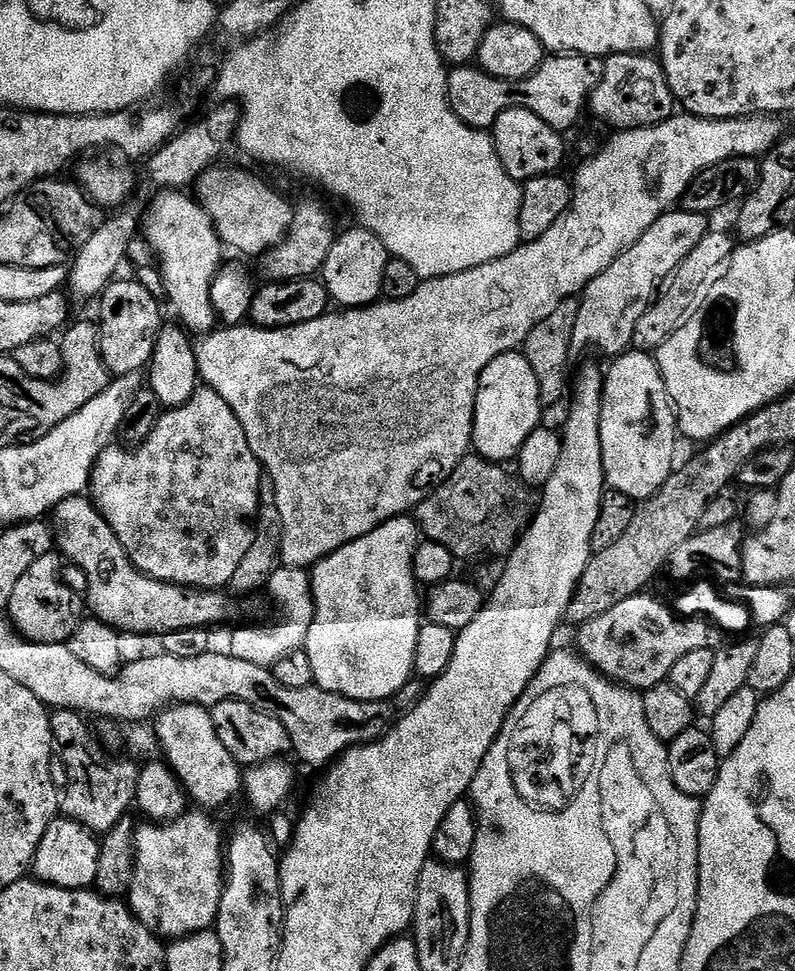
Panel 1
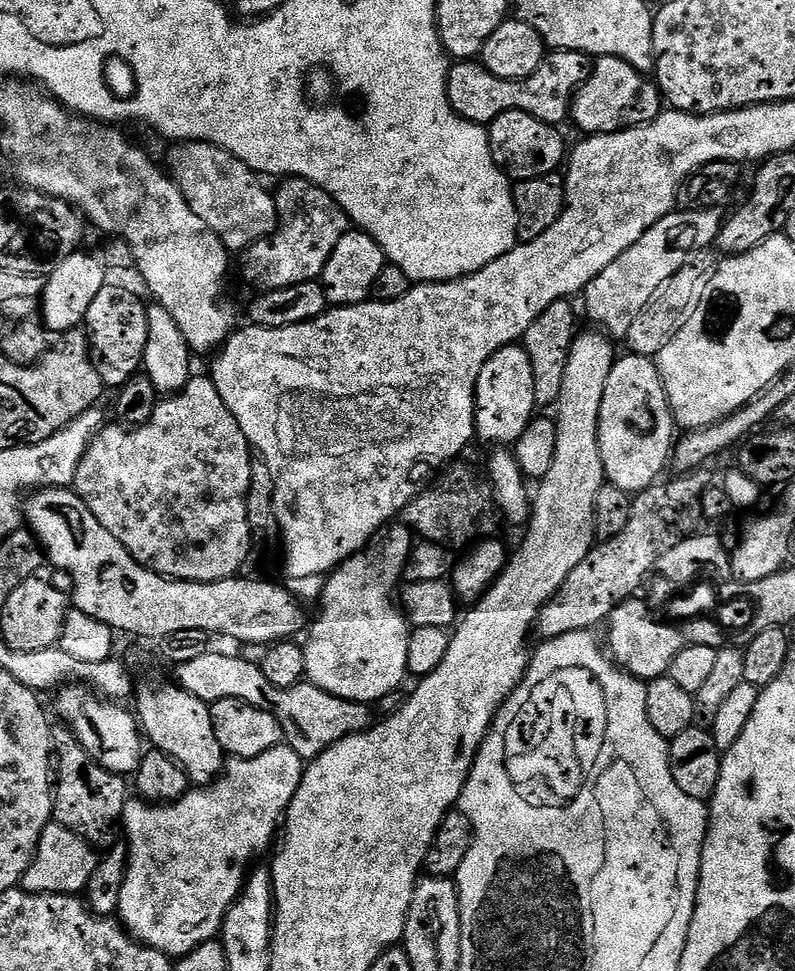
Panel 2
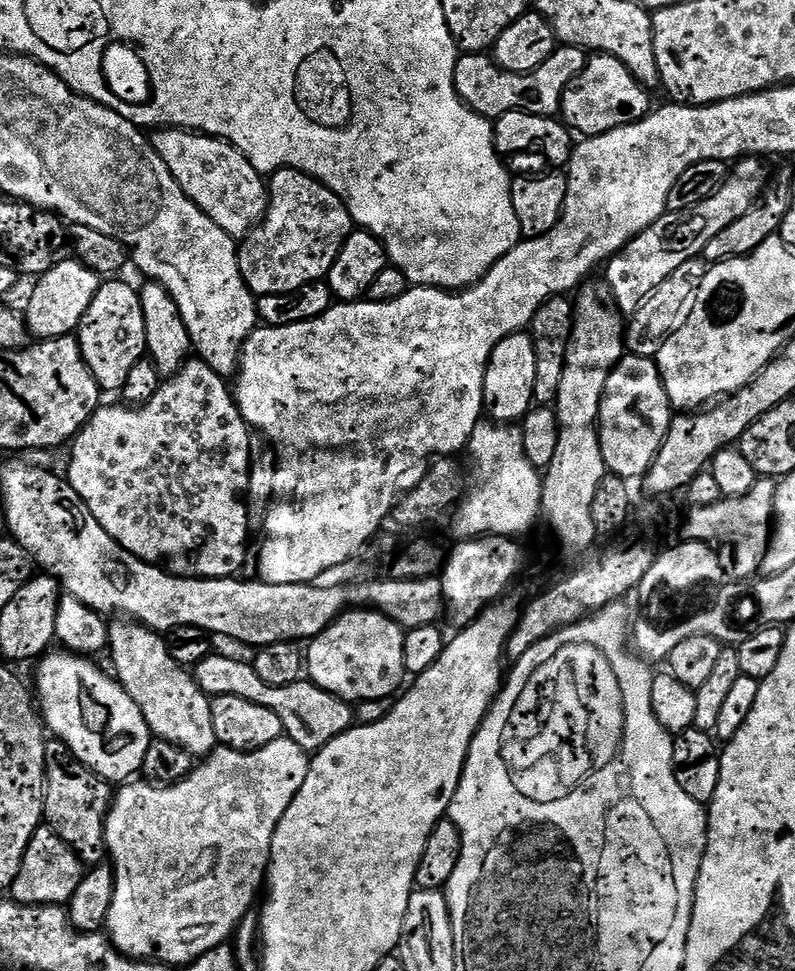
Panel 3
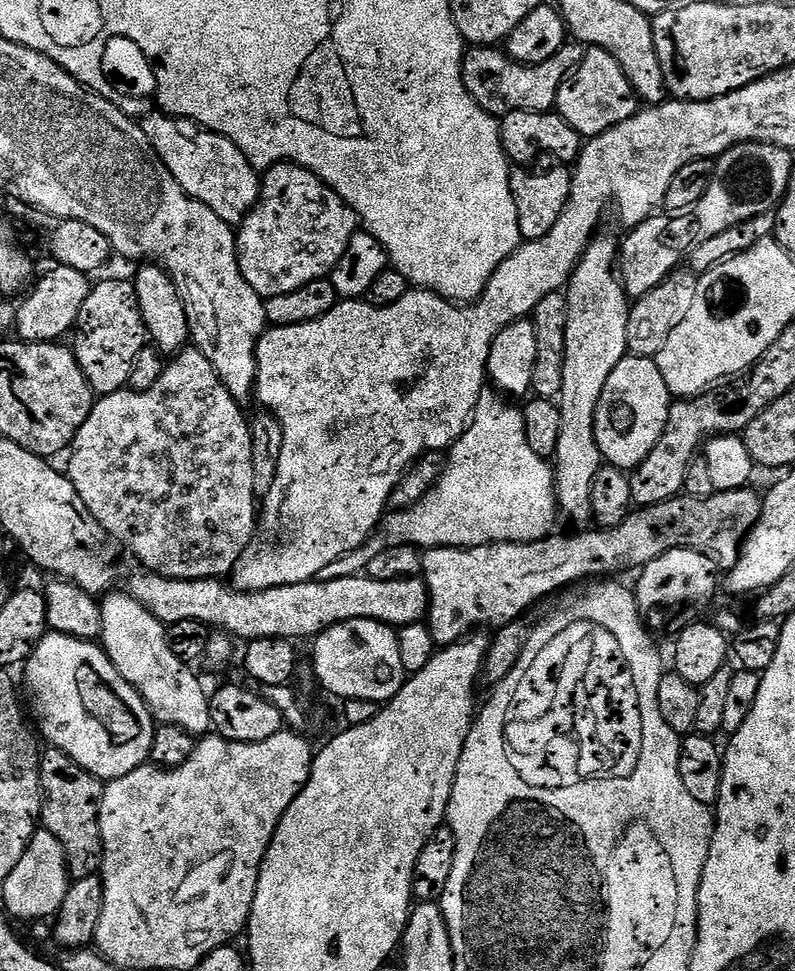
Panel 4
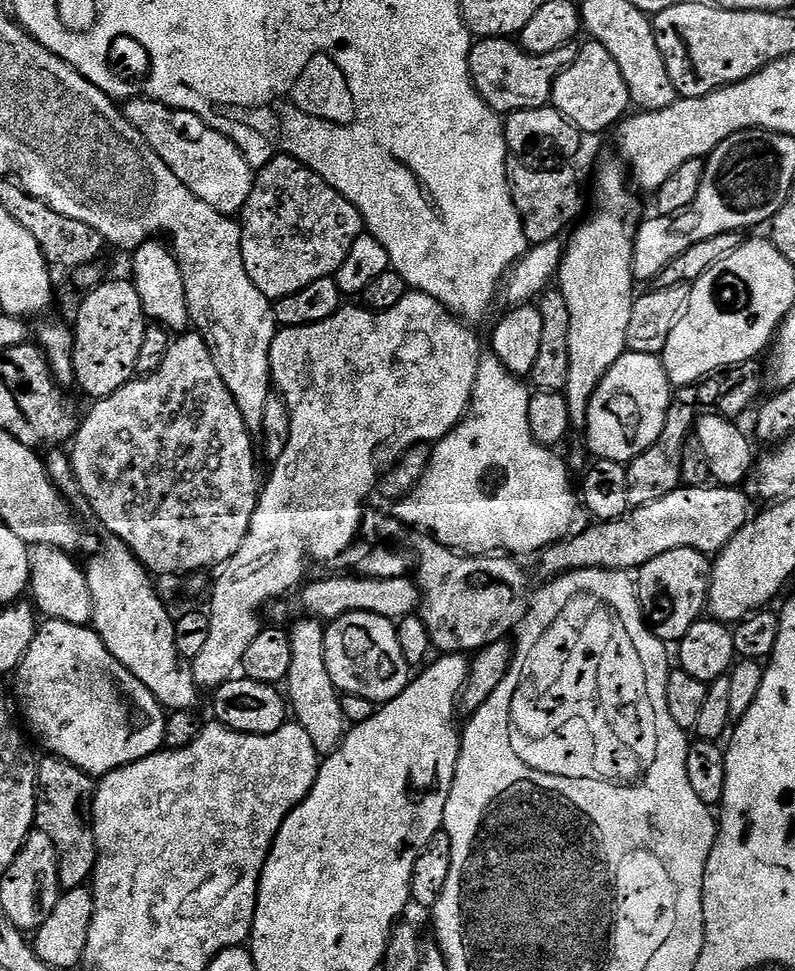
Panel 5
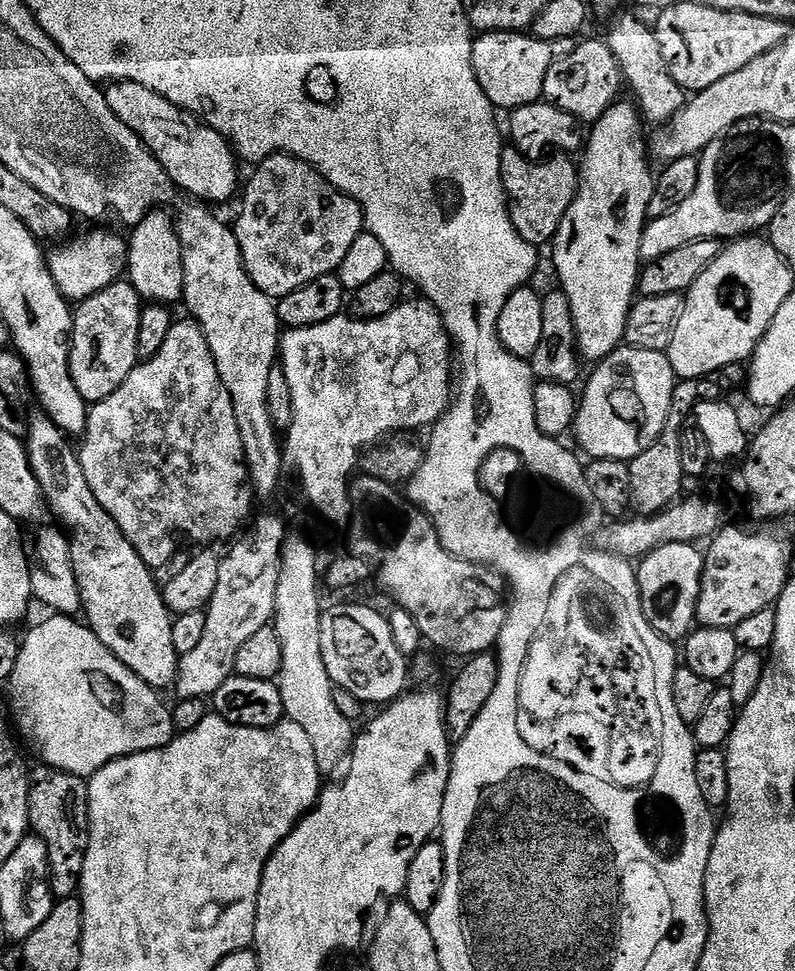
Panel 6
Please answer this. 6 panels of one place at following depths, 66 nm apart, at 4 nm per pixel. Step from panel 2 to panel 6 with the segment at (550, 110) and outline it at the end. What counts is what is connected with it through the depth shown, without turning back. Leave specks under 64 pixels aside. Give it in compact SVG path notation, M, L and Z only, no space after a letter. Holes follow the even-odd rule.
M527 31L486 32L477 35L472 42L472 65L478 78L478 86L490 98L497 110L511 110L541 103L544 95L546 74L556 60L570 54L574 47L572 40L539 40Z

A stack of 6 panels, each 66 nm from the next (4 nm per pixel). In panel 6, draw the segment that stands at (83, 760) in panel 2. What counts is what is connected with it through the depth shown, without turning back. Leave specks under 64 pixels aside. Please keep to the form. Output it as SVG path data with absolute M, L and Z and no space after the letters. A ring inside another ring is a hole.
M47 766L41 767L41 772L35 773L32 780L32 789L30 790L30 798L28 799L28 822L31 831L38 837L42 838L42 842L46 842L46 850L48 851L48 861L50 862L50 874L52 875L52 895L56 900L70 900L79 893L80 879L82 878L82 868L86 866L86 850L88 849L88 780L83 776L75 776L69 772L57 772L55 768Z

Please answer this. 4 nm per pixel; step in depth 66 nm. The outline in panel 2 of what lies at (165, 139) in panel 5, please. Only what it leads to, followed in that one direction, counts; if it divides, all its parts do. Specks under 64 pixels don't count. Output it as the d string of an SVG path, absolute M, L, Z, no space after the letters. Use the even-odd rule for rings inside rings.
M184 142L177 148L180 149L172 156L171 175L190 210L194 210L194 214L218 234L225 248L240 254L254 242L275 232L277 218L273 193L260 185L261 177L252 172L250 166L216 144Z

